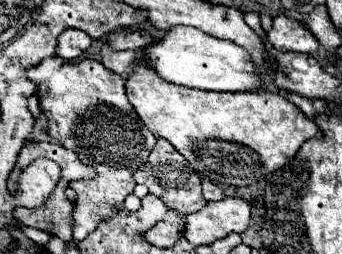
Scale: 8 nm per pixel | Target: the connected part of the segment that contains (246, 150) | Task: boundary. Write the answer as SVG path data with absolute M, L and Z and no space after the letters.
M134 63L132 71L126 77L126 95L134 105L136 113L144 121L144 125L156 135L170 141L196 169L202 177L210 181L242 187L256 183L256 179L274 173L284 167L300 149L300 145L312 137L322 137L318 125L308 119L294 103L284 99L280 93L256 91L256 93L216 93L216 91L196 91L190 87L180 87L168 83L152 71L152 67L144 67L144 63Z

